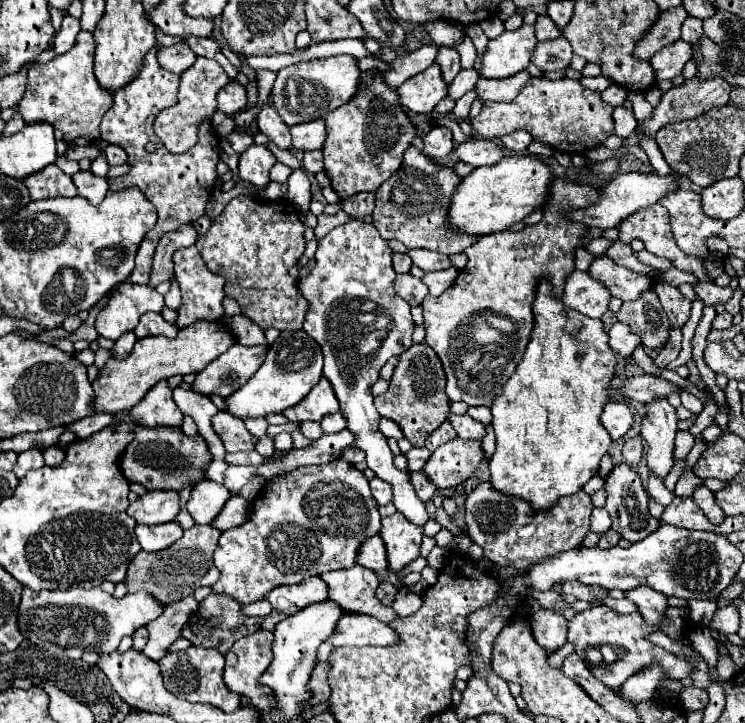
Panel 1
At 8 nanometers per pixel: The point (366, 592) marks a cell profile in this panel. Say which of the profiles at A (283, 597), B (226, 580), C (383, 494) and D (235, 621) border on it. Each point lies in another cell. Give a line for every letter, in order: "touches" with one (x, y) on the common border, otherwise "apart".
A: touches (326, 586)
B: touches (338, 569)
C: apart
D: apart

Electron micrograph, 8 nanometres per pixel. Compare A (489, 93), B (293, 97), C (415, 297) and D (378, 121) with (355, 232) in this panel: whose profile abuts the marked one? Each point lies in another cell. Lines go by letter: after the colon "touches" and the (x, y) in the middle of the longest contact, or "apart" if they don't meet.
A: apart
B: apart
C: touches (397, 293)
D: apart

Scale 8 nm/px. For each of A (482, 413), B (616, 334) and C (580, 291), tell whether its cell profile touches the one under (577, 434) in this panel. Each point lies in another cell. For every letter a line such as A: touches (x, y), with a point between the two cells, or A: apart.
A: touches (491, 414)
B: touches (609, 344)
C: touches (577, 310)

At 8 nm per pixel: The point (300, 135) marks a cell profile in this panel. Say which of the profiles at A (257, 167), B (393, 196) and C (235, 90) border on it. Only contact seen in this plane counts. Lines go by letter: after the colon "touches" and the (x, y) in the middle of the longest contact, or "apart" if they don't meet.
A: apart
B: apart
C: apart

